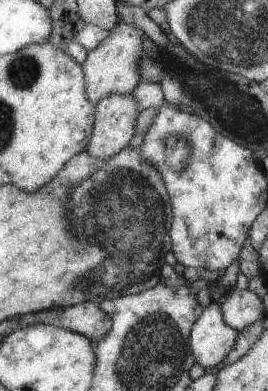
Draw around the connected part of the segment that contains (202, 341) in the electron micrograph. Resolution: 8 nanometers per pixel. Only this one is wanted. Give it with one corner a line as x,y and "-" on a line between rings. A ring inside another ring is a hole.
211,301
190,329
190,350
203,370
211,370
223,361
237,339
237,331
233,331
224,321
219,302

